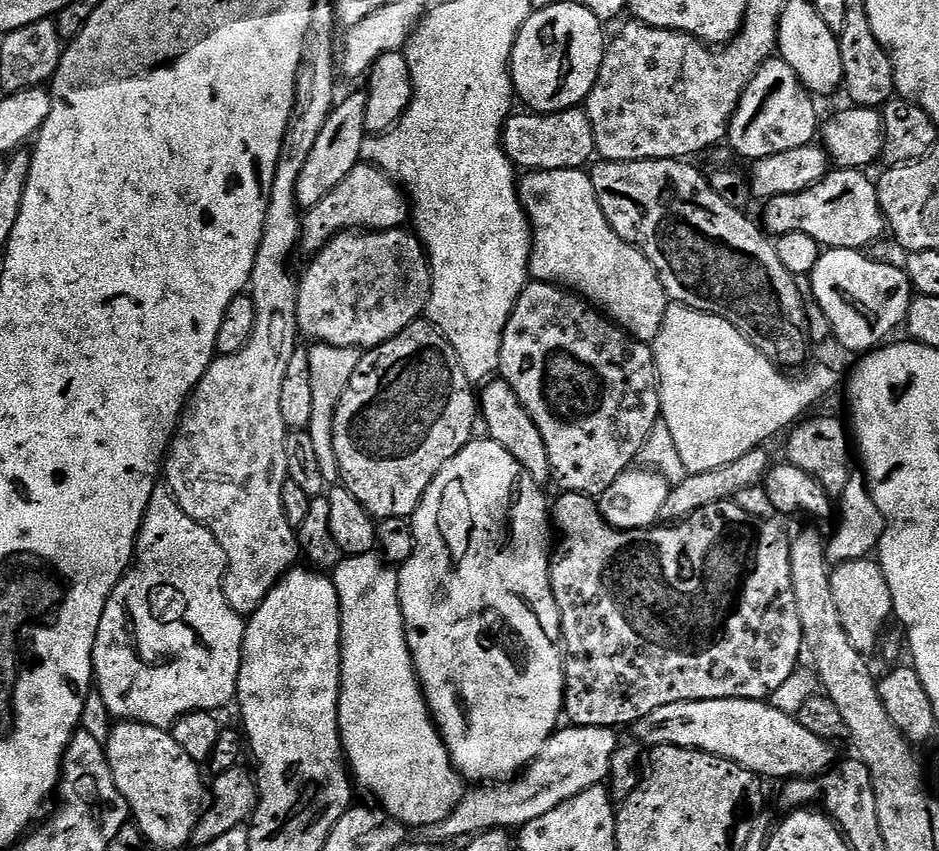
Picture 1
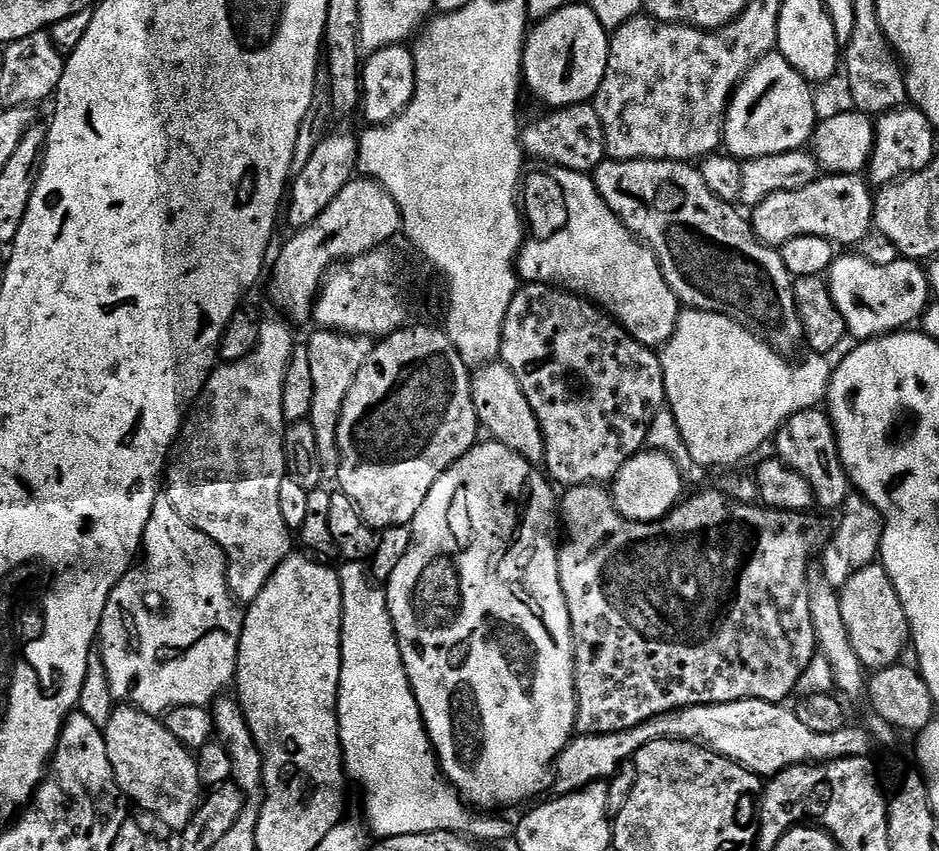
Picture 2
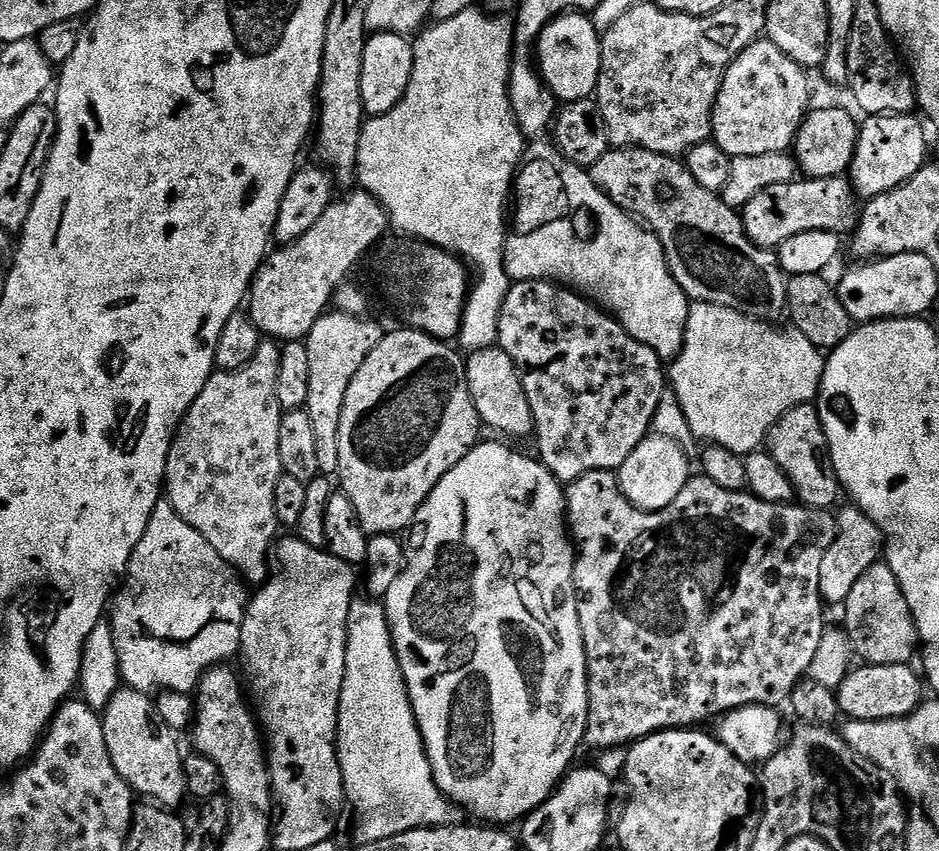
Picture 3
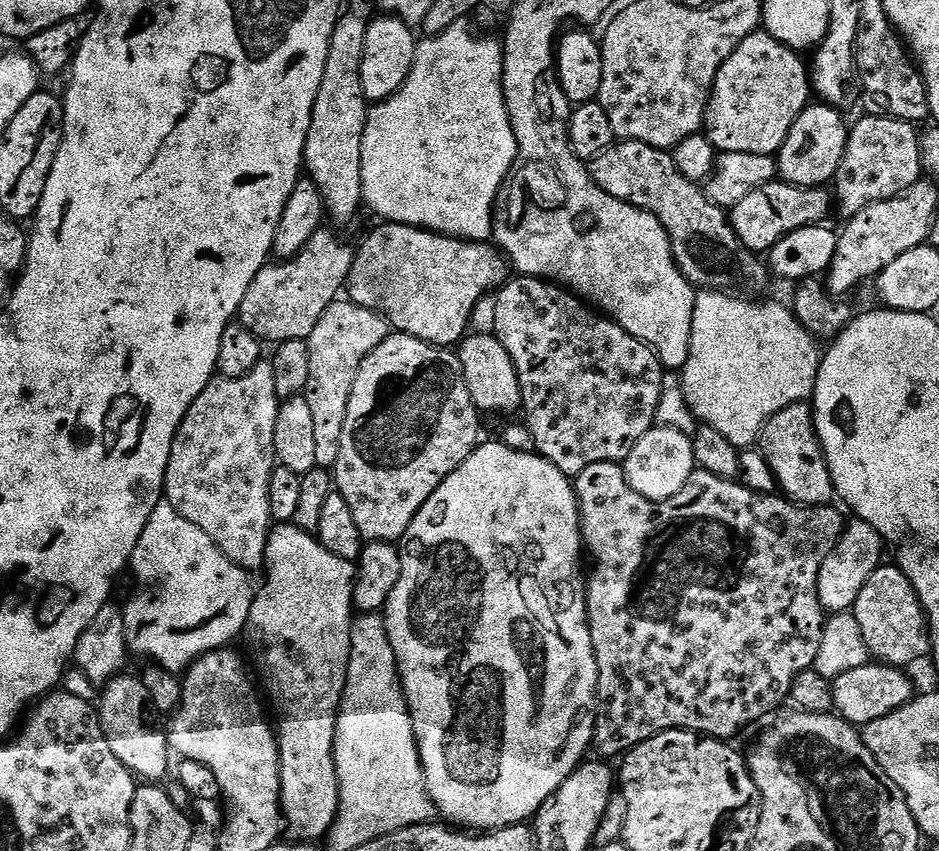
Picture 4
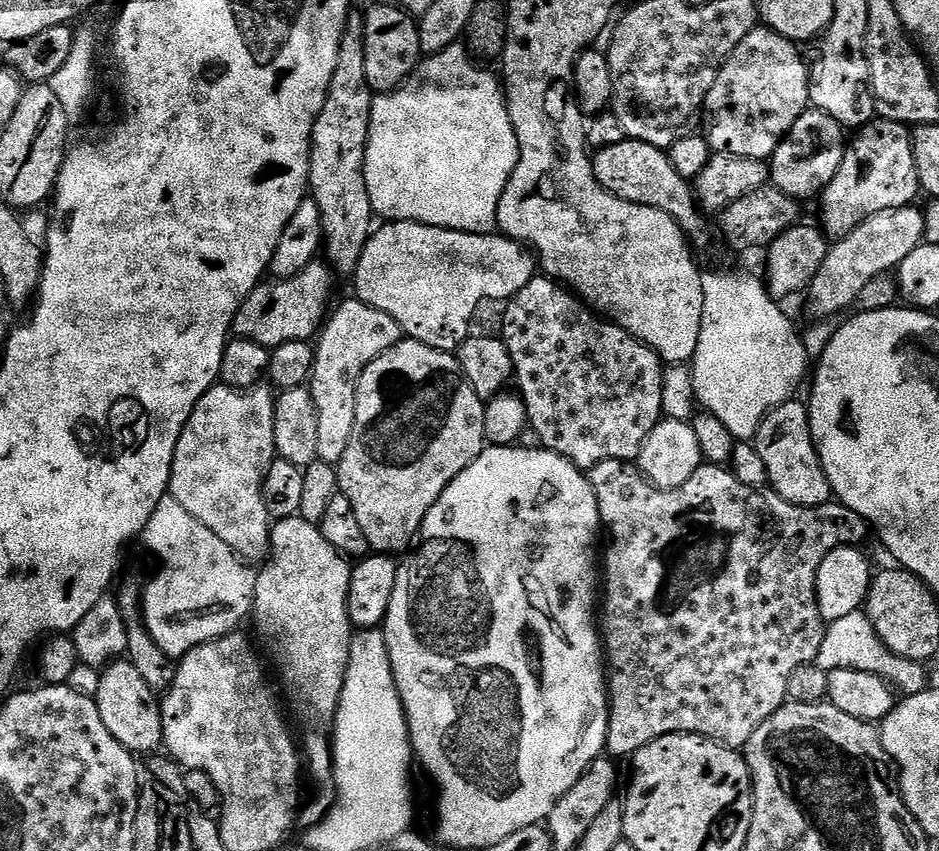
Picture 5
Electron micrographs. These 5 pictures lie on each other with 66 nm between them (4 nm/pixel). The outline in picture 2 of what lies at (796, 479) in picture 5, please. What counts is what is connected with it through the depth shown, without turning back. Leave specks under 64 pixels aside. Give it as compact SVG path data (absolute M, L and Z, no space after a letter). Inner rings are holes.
M807 408L791 416L774 437L775 455L802 476L812 491L813 501L824 508L839 510L850 494L850 481L840 461L836 431L827 411Z

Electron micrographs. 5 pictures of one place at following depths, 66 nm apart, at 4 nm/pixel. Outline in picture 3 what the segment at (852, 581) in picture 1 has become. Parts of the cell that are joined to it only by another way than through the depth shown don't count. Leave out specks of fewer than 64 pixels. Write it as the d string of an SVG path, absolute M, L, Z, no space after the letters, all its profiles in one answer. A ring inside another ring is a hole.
M881 562L870 566L862 578L858 578L854 590L850 590L850 598L846 598L842 605L844 611L843 627L848 636L854 642L868 640L868 644L857 643L854 648L855 655L861 661L870 664L890 664L893 663L892 648L884 644L896 632L896 636L902 643L908 644L917 639L916 622L912 619L912 611L904 597L904 591L900 588L898 578L890 570L887 562Z

